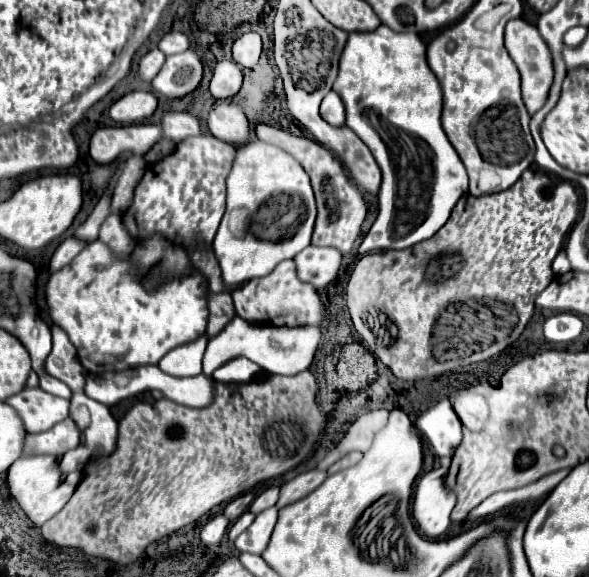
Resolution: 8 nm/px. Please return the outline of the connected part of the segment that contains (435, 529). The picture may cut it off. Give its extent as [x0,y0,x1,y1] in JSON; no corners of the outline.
[413,468,455,540]

